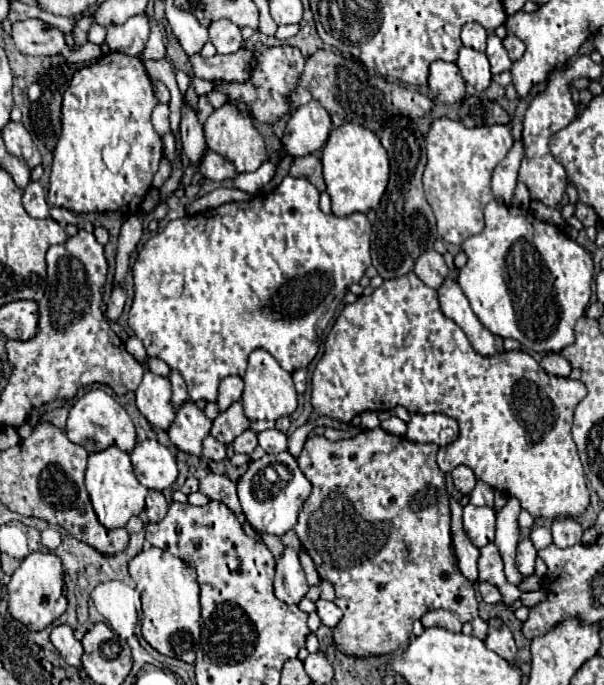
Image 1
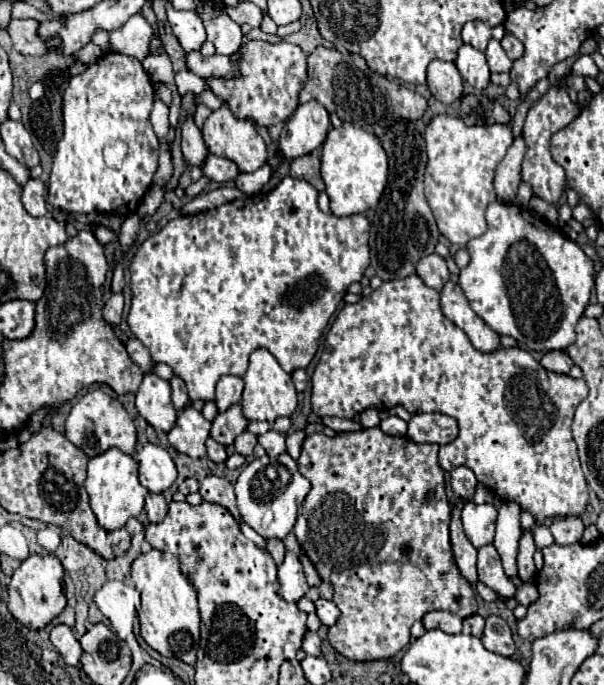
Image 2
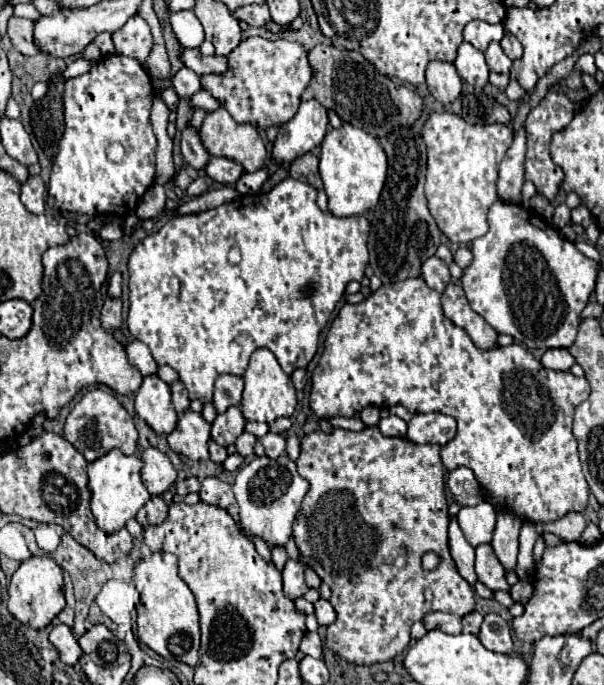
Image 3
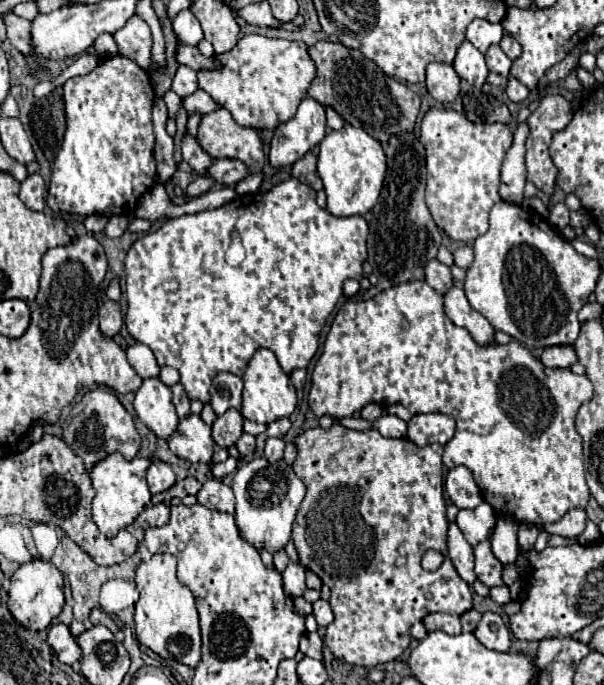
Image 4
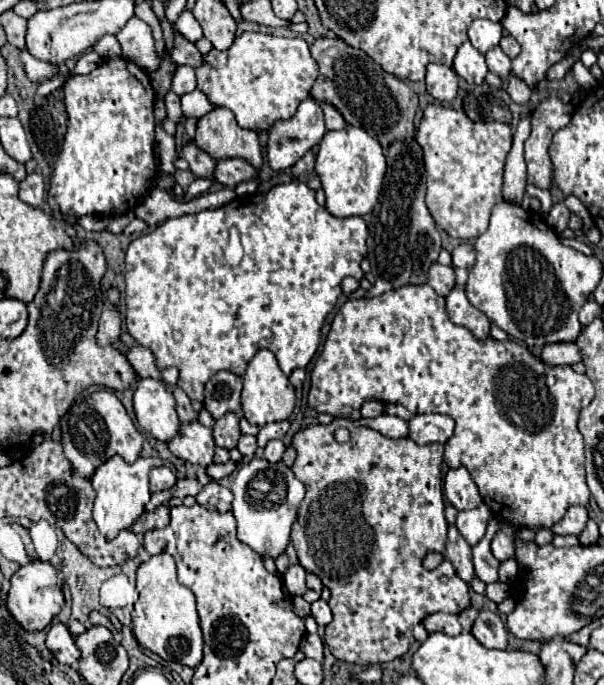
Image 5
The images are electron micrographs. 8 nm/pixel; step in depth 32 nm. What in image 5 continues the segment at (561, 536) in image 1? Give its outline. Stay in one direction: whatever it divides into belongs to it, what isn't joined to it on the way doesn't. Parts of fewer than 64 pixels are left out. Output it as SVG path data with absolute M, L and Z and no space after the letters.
M570 506L566 510L566 516L558 524L552 526L552 532L554 534L564 534L564 536L568 536L568 534L578 536L584 530L586 520L588 520L588 512L586 512L584 506Z

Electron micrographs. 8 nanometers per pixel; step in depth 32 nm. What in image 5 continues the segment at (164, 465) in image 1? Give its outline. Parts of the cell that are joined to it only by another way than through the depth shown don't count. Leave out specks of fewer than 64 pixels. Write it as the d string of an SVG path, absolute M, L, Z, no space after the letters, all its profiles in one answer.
M154 468L150 472L150 492L160 492L160 490L168 490L176 484L176 476L172 474L170 468Z

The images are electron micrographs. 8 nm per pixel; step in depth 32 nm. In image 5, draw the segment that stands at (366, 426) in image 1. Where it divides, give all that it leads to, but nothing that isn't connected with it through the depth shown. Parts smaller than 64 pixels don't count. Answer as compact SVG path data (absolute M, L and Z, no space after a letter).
M366 400L364 404L362 404L362 408L360 408L360 412L362 412L362 418L376 418L376 416L380 416L382 412L384 412L384 402L380 402L380 400Z

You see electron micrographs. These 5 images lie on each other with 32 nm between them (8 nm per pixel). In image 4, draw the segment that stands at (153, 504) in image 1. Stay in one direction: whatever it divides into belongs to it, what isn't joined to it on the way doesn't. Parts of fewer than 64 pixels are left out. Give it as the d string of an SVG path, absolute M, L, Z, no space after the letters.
M156 504L152 508L144 508L140 516L134 520L134 528L138 530L148 530L154 526L164 526L170 518L170 508L166 504Z

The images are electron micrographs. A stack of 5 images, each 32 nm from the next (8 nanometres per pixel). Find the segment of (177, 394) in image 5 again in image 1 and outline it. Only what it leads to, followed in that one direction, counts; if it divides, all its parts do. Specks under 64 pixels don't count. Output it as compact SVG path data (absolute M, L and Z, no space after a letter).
M172 370L172 372L170 372L170 384L172 384L172 404L174 404L176 408L180 408L184 402L188 402L184 378L182 378L176 370Z

